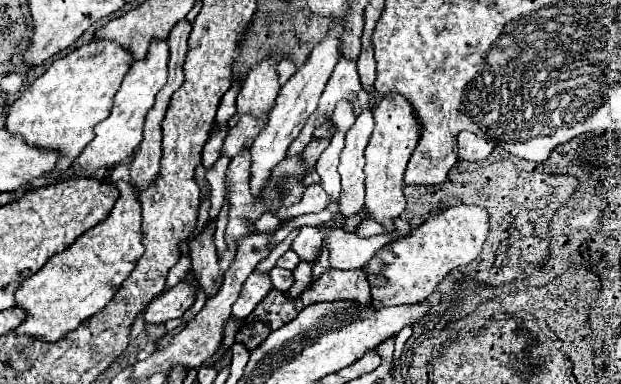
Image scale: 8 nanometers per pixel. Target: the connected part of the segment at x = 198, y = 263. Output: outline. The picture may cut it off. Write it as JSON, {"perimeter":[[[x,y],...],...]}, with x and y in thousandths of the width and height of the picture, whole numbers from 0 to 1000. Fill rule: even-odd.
{"perimeter":[[[327,591],[324,612],[304,633],[308,648],[308,685],[311,716],[327,747],[333,773],[346,773],[359,742],[359,716],[353,711],[346,633],[343,633],[343,596]]]}

